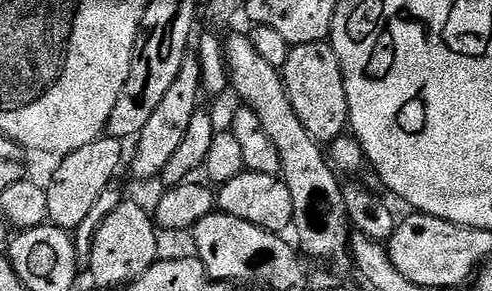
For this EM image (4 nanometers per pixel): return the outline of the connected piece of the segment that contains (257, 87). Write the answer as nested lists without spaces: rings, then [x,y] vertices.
[[[248,35],[233,36],[230,40],[226,39],[224,45],[232,91],[237,91],[240,103],[250,108],[255,118],[259,118],[263,130],[271,138],[271,144],[275,146],[275,150],[279,150],[280,177],[285,181],[287,190],[291,190],[291,228],[292,231],[297,231],[296,243],[300,251],[306,257],[309,255],[313,260],[322,260],[323,263],[330,264],[337,272],[350,271],[351,225],[347,206],[343,202],[343,184],[342,181],[337,181],[338,173],[334,165],[327,159],[326,153],[325,156],[321,153],[324,152],[322,145],[315,143],[311,134],[303,130],[303,122],[299,122],[295,110],[291,110],[291,98],[287,98],[282,73],[275,66],[270,66],[256,52]]]

